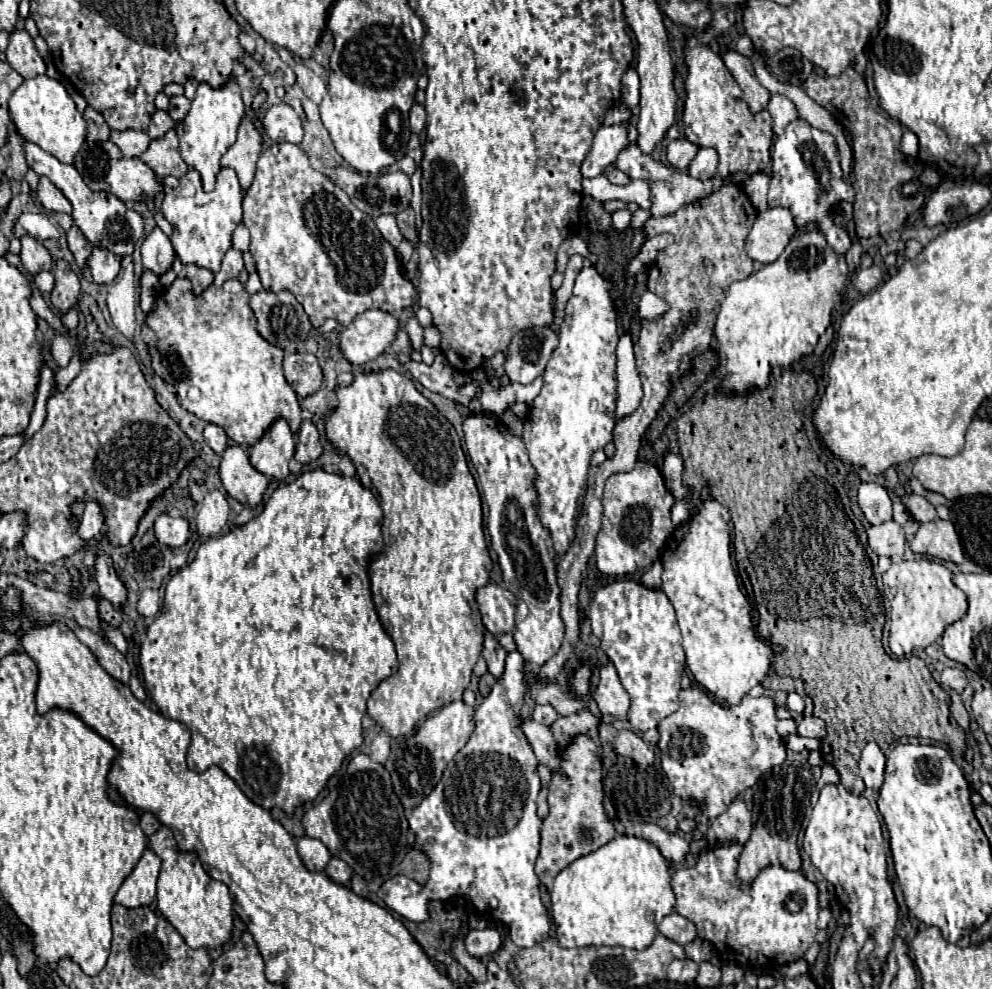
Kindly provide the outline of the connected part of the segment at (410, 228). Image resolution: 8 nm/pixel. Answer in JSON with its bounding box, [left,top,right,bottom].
[397,206,417,242]

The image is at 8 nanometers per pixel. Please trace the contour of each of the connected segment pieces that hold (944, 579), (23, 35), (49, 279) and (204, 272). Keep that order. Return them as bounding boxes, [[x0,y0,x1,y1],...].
[[883,558,967,658],[5,30,45,78],[35,272,53,292],[173,256,213,294]]

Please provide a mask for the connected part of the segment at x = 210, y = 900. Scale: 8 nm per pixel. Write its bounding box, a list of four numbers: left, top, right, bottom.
[149,826,233,948]

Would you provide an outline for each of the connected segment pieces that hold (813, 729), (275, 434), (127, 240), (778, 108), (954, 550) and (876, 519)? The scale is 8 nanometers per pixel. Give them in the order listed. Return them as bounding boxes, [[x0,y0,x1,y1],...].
[[797,716,825,738],[249,418,295,480],[23,140,143,258],[767,94,799,136],[909,518,963,564],[859,482,891,524]]

